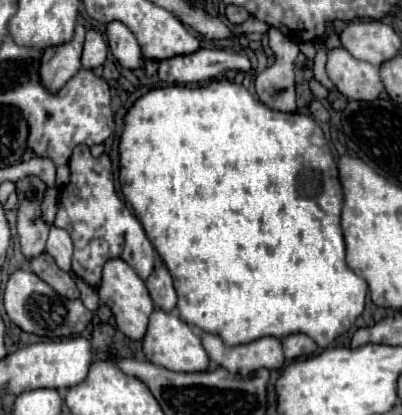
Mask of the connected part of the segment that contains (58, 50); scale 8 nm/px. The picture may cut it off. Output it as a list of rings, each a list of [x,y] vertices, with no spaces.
[[[77,25],[75,37],[69,43],[49,47],[43,51],[39,65],[39,81],[47,91],[57,93],[81,69],[83,41],[85,41],[85,27]]]

